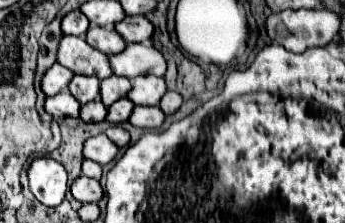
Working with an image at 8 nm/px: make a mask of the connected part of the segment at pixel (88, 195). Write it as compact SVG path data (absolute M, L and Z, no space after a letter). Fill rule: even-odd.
M81 175L79 179L73 181L71 193L81 203L97 203L103 197L103 187L97 179L89 179L89 177Z

